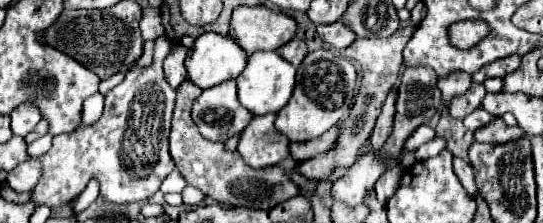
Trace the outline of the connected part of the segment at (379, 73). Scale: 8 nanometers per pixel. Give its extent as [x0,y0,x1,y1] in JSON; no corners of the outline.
[296,27,412,179]

